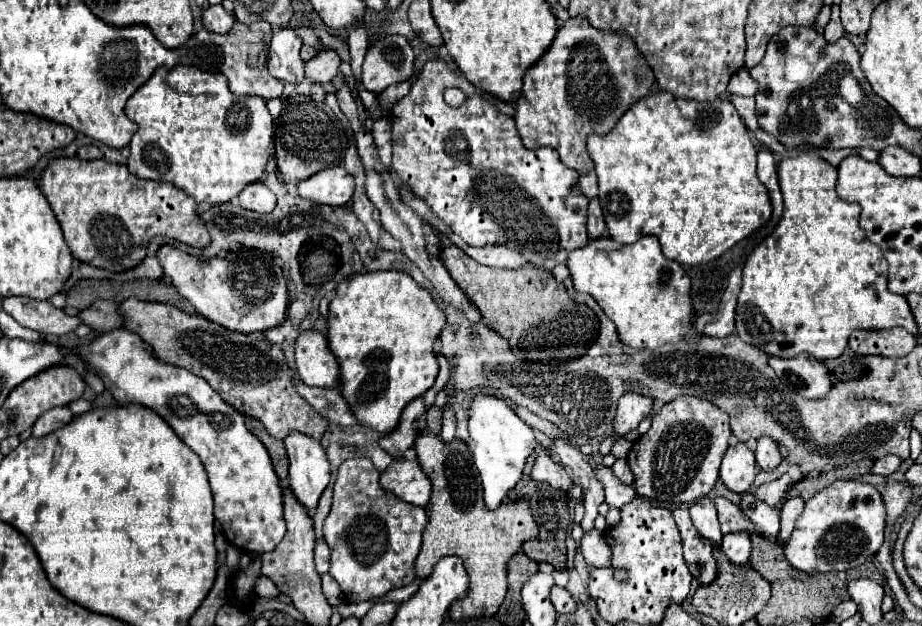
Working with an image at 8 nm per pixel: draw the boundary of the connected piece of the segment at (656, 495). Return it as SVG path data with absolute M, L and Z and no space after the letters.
M685 395L685 397L677 397L669 401L667 405L663 405L653 415L651 421L653 421L651 429L633 443L627 455L627 463L635 475L633 487L637 495L655 499L655 501L665 501L665 503L671 503L673 507L679 507L683 503L695 503L697 499L705 497L713 489L715 481L719 479L721 457L725 449L729 447L729 435L731 435L729 415L705 399Z

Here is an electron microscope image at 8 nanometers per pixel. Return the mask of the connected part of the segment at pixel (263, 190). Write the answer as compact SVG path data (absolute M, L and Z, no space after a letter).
M249 183L237 197L239 205L257 213L271 213L275 207L275 195L261 183Z

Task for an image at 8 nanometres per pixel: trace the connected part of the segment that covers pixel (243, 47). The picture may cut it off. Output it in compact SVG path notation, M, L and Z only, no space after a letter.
M257 21L251 25L235 23L233 31L227 35L217 35L207 29L201 29L193 35L191 41L187 41L187 61L191 65L201 67L203 71L219 71L229 79L229 89L235 95L259 95L265 101L277 99L283 93L283 83L269 75L265 67L265 55L269 53L273 27L265 21Z

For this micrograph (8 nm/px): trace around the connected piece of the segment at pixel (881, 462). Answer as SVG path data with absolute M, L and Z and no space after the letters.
M885 455L885 457L881 457L881 459L875 461L871 473L891 475L891 473L895 473L895 471L901 467L901 463L903 463L903 459L899 459L897 455Z

